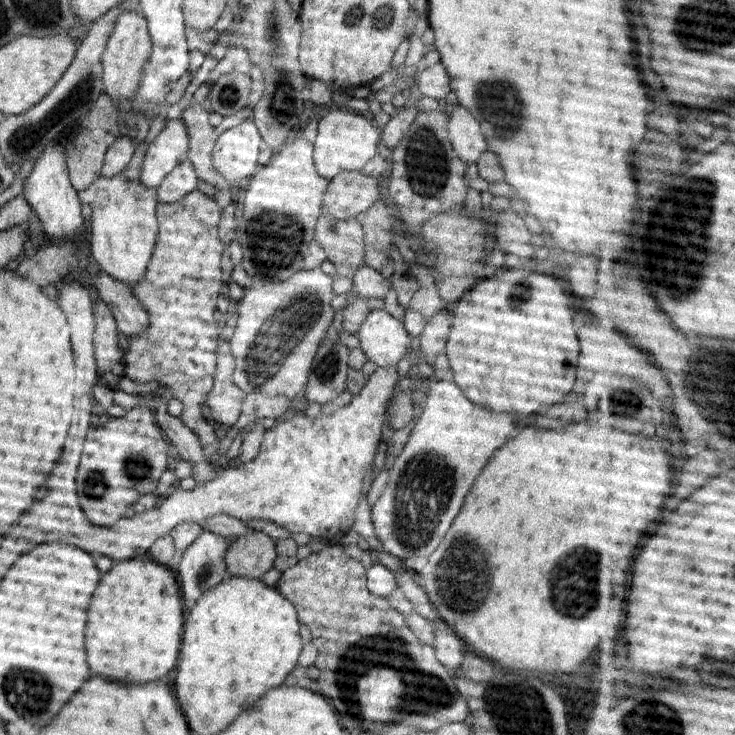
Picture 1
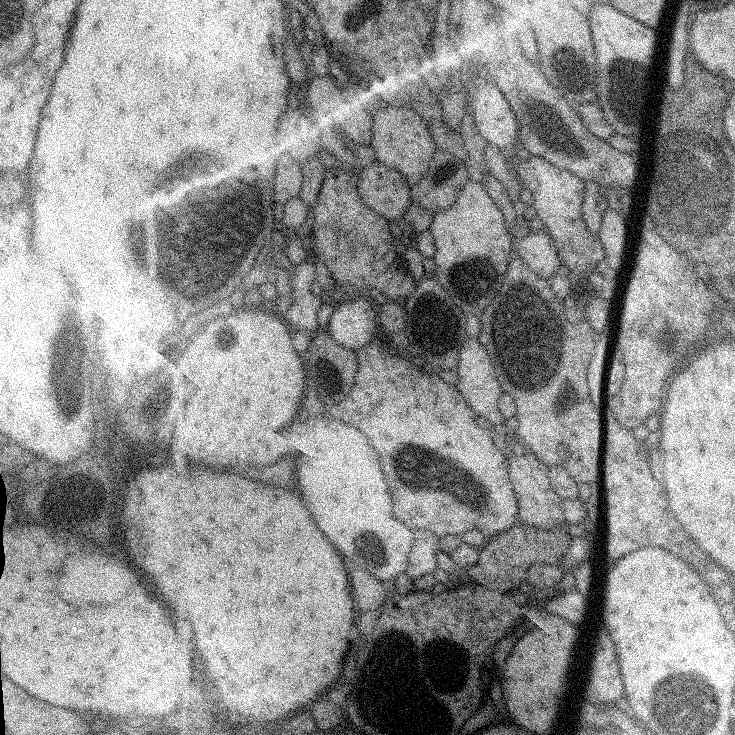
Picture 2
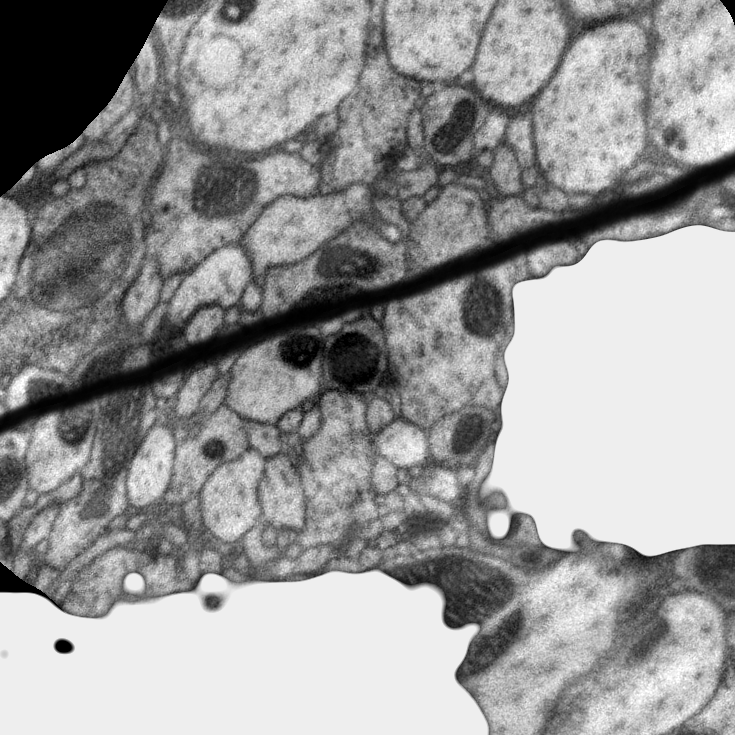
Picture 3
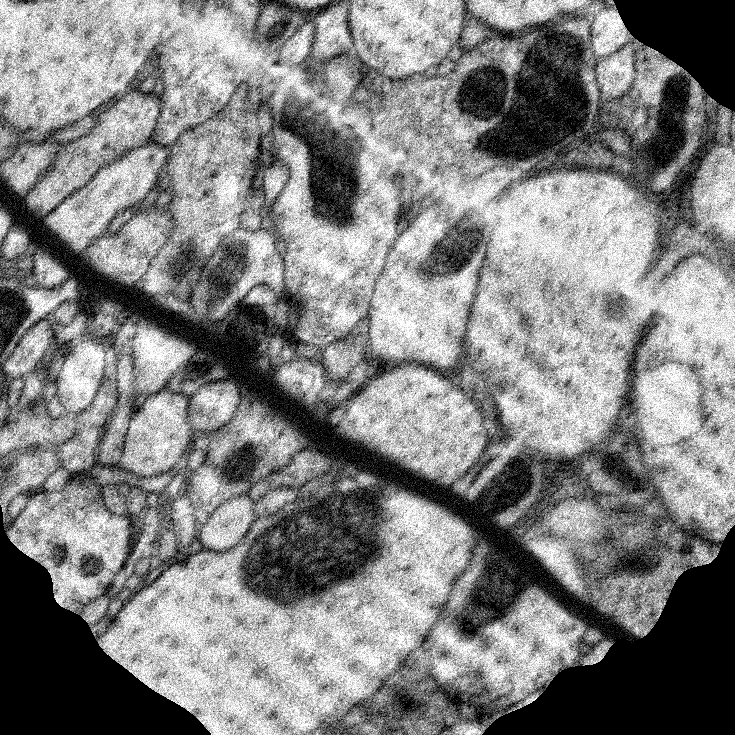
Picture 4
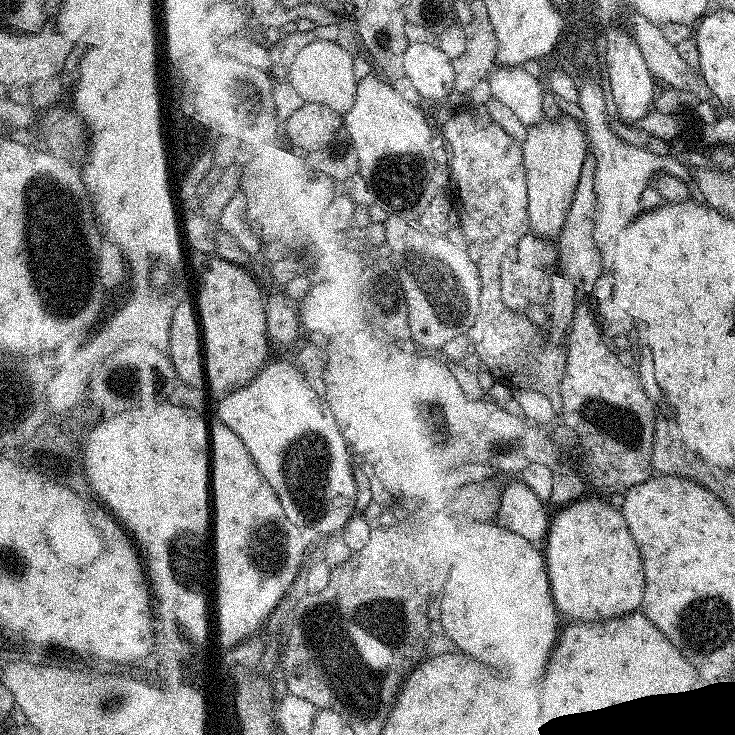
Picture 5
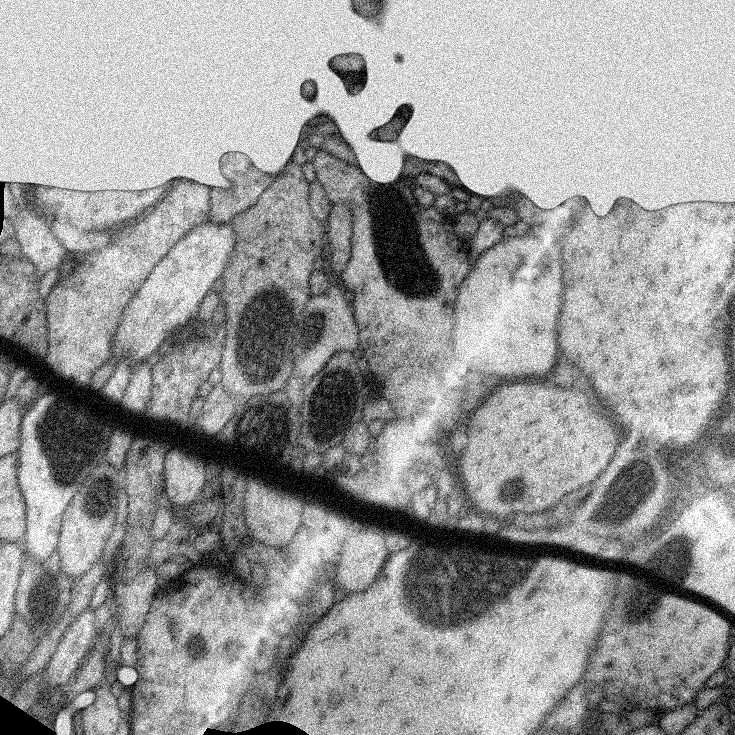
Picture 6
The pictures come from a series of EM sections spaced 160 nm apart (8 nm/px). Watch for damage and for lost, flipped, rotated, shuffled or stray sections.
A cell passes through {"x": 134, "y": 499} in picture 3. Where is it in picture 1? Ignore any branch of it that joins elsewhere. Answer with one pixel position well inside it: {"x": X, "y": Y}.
{"x": 234, "y": 153}

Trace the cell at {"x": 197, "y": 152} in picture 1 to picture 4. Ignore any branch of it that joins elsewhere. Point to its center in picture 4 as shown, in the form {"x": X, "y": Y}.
{"x": 28, "y": 350}

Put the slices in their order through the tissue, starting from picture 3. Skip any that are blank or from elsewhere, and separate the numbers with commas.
3, 2, 6, 4, 5, 1

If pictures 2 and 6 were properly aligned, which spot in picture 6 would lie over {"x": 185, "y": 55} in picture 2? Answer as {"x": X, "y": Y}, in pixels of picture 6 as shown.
{"x": 400, "y": 697}

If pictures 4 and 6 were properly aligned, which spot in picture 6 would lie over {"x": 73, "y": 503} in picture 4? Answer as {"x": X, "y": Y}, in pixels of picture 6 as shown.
{"x": 200, "y": 587}

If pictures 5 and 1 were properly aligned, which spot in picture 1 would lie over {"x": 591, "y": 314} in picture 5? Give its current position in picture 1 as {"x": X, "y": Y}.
{"x": 127, "y": 384}

